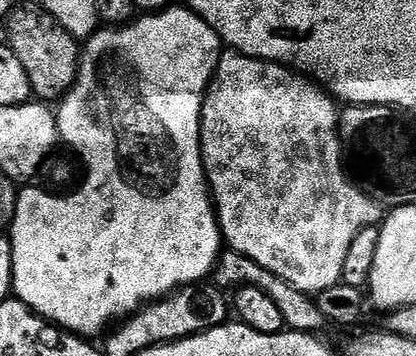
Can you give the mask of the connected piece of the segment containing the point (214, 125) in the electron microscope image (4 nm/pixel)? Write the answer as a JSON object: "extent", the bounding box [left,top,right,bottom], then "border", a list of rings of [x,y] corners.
{"extent":[201,49,383,293],"border":[[[232,49],[226,50],[217,62],[217,72],[213,74],[213,80],[209,83],[209,90],[206,91],[201,105],[201,163],[205,167],[205,181],[213,200],[213,210],[217,213],[222,240],[243,257],[255,261],[263,269],[275,273],[275,277],[283,277],[283,281],[306,293],[331,289],[341,282],[343,261],[347,258],[347,249],[351,249],[351,241],[359,237],[364,227],[376,227],[383,219],[381,204],[361,190],[343,166],[343,144],[337,133],[338,118],[339,107],[333,96],[312,79],[285,67],[282,63],[270,63],[268,59],[256,59]]]}

